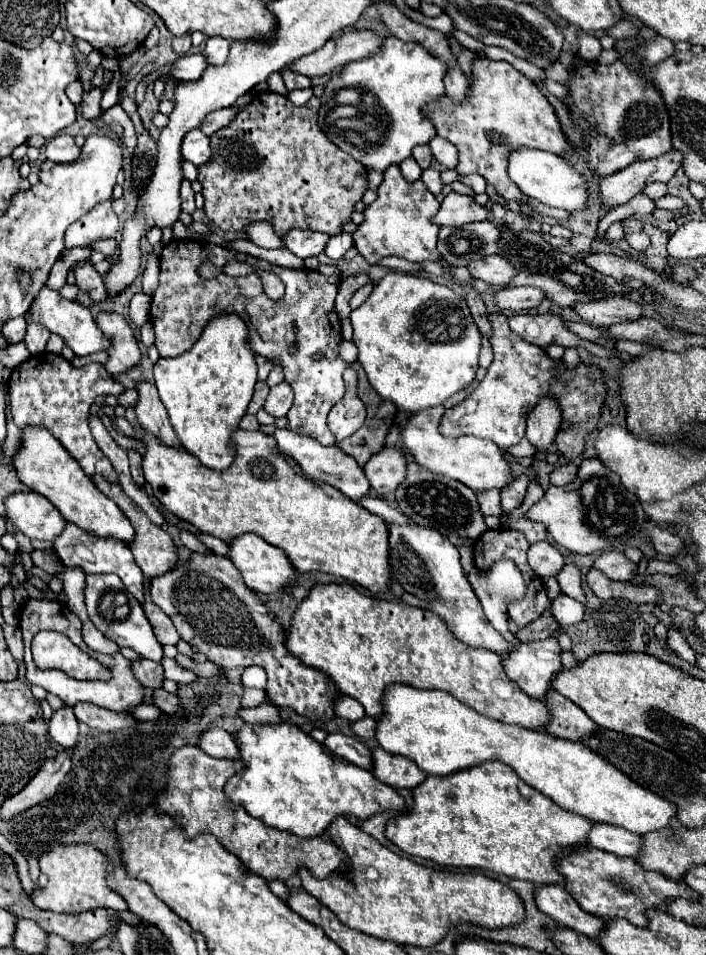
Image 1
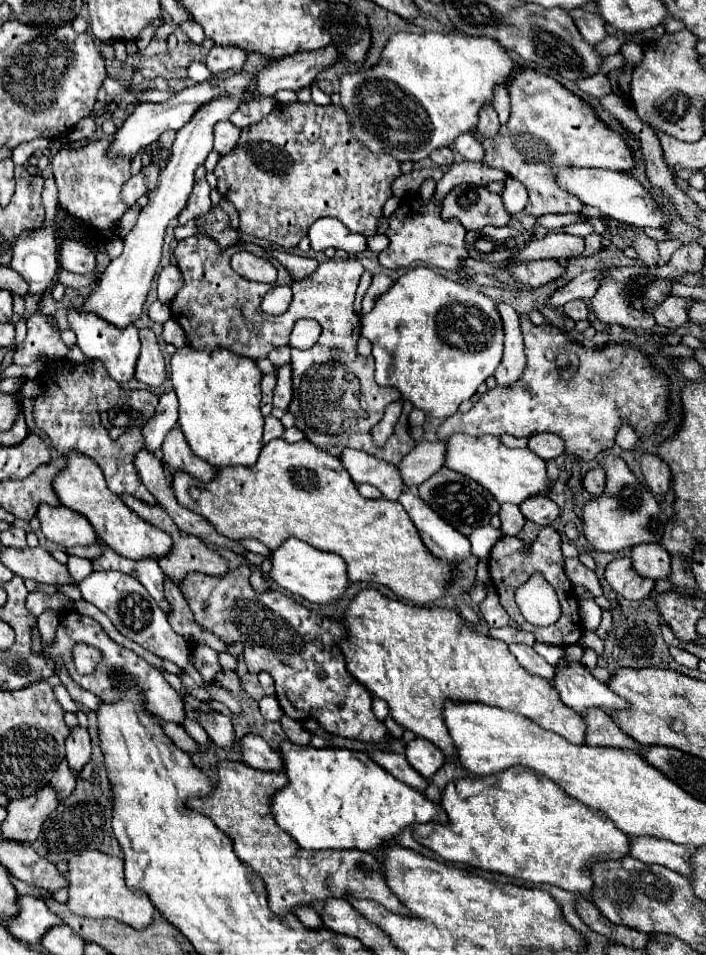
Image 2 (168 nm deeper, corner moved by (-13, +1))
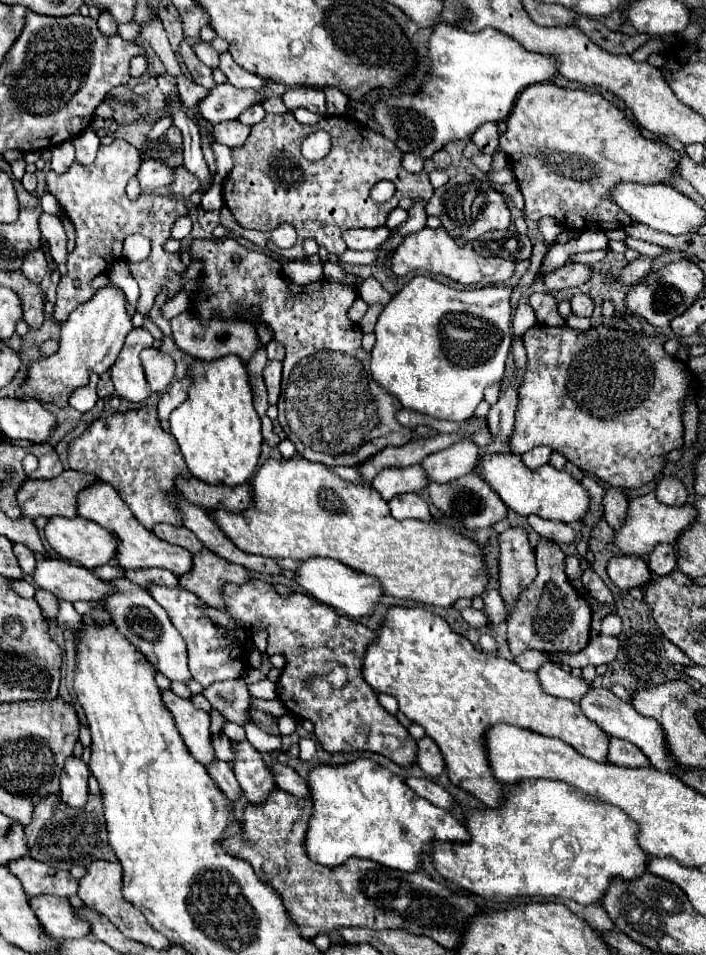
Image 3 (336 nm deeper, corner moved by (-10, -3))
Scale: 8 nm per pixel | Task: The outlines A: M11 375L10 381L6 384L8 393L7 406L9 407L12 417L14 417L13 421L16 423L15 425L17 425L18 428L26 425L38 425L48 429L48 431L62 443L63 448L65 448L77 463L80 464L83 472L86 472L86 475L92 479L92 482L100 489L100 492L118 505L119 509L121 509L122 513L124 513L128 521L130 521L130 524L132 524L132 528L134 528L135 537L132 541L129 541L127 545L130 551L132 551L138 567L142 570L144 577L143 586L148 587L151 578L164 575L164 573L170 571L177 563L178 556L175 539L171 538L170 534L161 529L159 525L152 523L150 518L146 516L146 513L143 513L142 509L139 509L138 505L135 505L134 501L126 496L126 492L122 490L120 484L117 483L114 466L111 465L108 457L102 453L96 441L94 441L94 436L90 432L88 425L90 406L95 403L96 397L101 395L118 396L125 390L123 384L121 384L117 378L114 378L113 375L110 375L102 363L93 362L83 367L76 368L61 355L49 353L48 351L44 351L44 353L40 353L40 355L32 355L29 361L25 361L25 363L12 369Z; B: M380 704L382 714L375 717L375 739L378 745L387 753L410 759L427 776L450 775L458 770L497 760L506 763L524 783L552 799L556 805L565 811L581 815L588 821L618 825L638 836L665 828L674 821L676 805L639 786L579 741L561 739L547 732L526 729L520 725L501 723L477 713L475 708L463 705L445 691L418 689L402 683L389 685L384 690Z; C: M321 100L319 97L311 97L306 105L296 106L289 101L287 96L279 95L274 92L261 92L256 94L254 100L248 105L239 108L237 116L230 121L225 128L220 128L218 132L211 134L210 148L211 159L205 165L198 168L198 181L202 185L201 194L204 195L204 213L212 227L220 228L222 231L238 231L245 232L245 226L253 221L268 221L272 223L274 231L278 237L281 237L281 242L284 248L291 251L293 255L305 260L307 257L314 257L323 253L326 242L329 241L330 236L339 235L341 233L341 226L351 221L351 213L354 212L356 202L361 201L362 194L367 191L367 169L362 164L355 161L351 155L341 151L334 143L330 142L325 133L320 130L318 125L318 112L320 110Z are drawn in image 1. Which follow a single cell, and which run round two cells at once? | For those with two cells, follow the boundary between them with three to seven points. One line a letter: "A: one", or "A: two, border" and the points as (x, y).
A: two, border (90, 477), (96, 473), (101, 474), (110, 481), (116, 482)
B: one
C: two, border (331, 235), (316, 230), (291, 228), (281, 237)

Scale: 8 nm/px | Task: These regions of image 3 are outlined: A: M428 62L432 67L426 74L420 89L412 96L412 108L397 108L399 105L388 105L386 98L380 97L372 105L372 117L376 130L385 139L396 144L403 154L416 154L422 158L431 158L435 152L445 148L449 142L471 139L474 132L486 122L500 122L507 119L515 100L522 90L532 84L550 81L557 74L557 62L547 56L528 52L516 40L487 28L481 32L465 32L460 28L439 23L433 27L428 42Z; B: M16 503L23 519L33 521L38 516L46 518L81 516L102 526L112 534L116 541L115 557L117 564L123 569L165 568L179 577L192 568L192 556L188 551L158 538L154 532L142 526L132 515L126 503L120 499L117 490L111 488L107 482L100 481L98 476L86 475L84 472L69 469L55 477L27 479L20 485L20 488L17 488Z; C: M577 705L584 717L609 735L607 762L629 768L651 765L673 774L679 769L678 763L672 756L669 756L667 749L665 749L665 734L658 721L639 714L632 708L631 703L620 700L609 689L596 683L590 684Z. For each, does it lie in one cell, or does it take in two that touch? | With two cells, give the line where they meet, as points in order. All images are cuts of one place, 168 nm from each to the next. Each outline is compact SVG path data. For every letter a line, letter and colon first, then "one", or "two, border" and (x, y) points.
A: one
B: two, border (98, 479), (86, 485), (75, 496), (74, 505), (77, 515)
C: two, border (609, 735), (616, 735), (631, 741), (651, 764)

